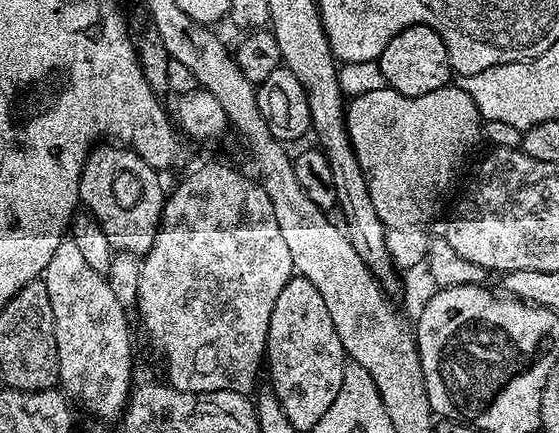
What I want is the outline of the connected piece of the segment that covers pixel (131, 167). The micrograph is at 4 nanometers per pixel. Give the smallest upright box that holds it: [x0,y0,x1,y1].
[76,144,167,256]

